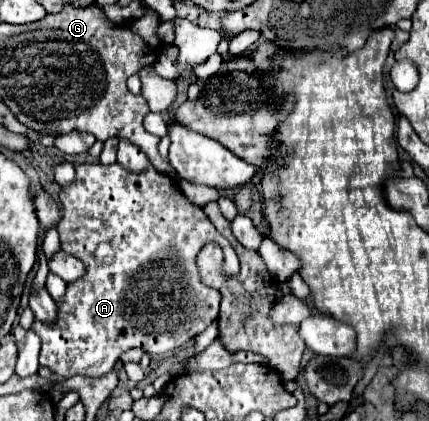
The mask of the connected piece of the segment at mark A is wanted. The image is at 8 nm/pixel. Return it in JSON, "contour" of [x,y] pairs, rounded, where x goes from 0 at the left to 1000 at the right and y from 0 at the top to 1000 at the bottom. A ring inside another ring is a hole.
{"contour":[[[189,390],[175,394],[175,428],[147,447],[147,523],[138,532],[142,594],[179,608],[203,646],[189,665],[156,675],[152,713],[133,722],[138,746],[124,774],[77,765],[77,784],[96,798],[91,865],[119,874],[138,893],[212,893],[231,898],[263,879],[277,846],[301,827],[333,827],[347,841],[385,841],[422,827],[441,803],[473,789],[506,751],[515,694],[483,684],[464,665],[455,632],[459,599],[478,575],[506,575],[520,589],[520,646],[552,646],[557,613],[492,532],[483,508],[445,485],[417,442],[394,423],[343,399],[329,413],[305,413],[277,390]]]}

